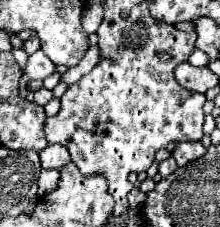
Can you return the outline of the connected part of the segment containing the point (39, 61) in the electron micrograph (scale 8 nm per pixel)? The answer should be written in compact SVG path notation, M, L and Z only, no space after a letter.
M41 49L35 51L33 55L29 55L29 57L27 57L27 65L25 65L25 69L23 69L23 75L19 83L19 93L21 97L26 98L26 96L23 96L23 87L27 85L27 81L45 79L45 77L51 75L53 71L55 71L55 65L49 61L49 57L45 57L45 53L41 53Z

